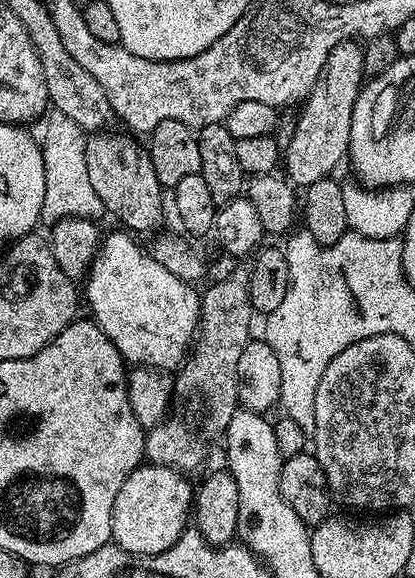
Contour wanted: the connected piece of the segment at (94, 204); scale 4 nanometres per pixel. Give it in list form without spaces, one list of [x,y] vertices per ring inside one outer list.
[[[56,109],[44,119],[44,122],[45,140],[43,138],[40,148],[43,172],[46,173],[46,192],[43,195],[41,222],[52,224],[64,218],[100,219],[100,214],[104,215],[106,208],[103,200],[99,200],[99,196],[95,193],[90,178],[87,177],[86,131]]]

